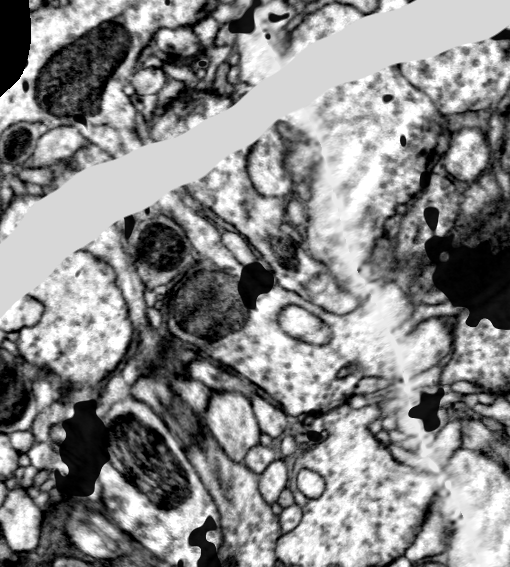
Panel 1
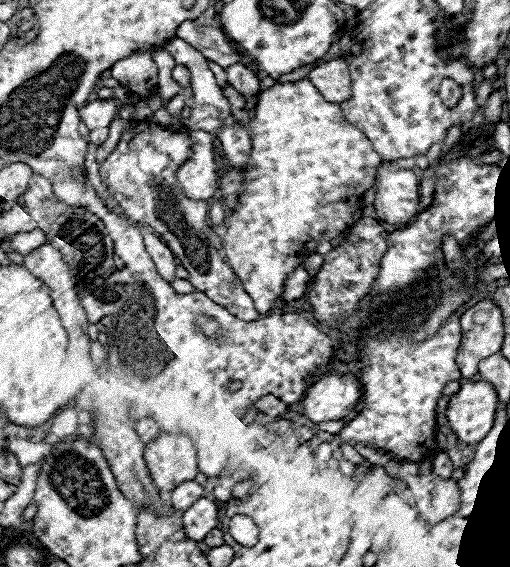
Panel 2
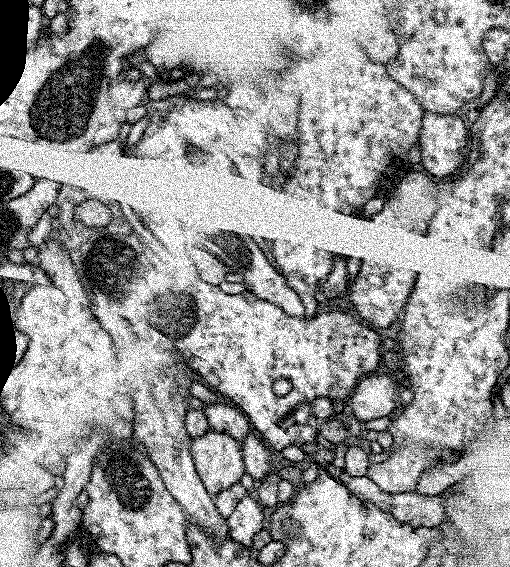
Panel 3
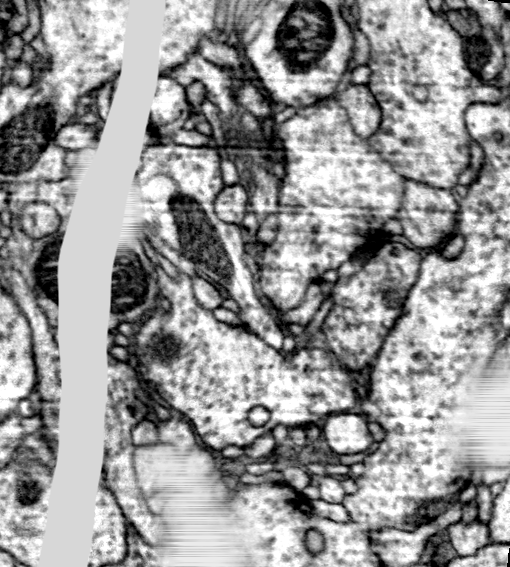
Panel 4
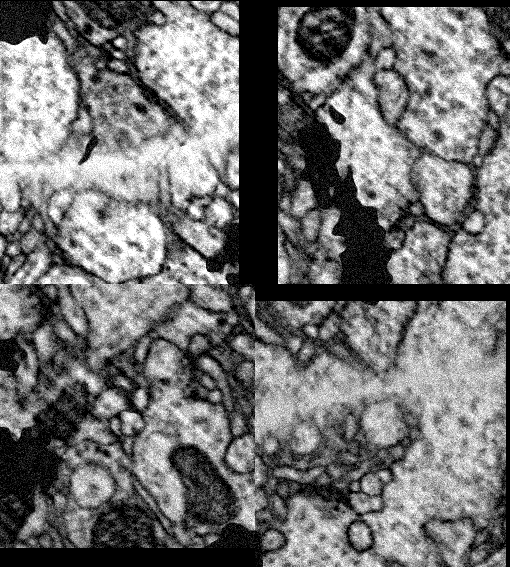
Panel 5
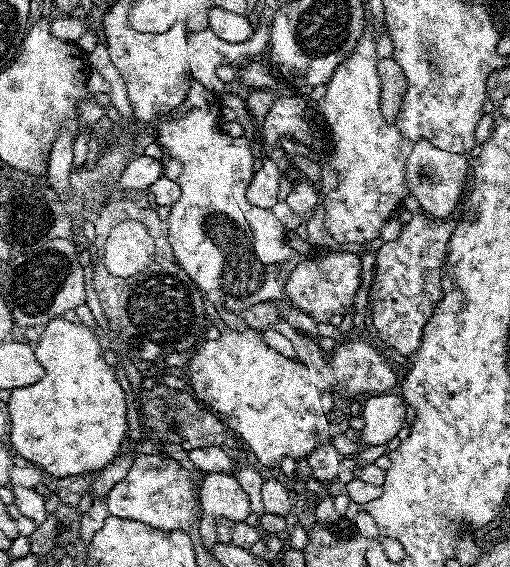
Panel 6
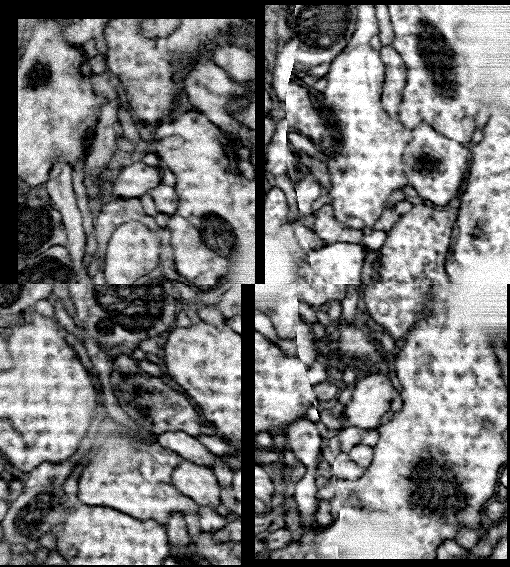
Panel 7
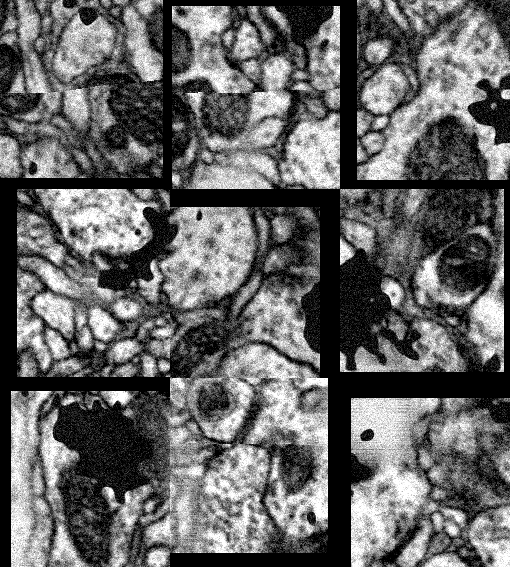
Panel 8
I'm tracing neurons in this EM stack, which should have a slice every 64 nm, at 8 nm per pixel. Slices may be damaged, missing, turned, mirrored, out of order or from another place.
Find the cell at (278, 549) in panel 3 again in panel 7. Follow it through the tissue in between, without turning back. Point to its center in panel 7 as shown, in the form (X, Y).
(279, 541)

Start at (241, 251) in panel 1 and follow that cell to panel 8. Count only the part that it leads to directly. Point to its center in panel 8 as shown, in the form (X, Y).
(266, 134)

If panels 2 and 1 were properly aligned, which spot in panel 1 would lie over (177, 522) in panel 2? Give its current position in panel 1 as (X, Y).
(253, 496)

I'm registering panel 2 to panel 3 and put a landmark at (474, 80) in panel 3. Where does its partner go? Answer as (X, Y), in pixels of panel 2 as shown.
(428, 128)

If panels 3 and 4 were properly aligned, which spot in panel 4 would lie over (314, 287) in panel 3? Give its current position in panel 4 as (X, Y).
(292, 318)

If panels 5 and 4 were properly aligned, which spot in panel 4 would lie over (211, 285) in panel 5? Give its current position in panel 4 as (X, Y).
(216, 33)

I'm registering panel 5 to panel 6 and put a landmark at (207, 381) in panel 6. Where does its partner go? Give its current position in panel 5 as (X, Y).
(157, 66)

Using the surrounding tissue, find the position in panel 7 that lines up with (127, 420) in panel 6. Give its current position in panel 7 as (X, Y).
(95, 405)

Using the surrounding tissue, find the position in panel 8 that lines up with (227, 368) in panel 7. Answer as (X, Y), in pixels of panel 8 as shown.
(89, 198)

